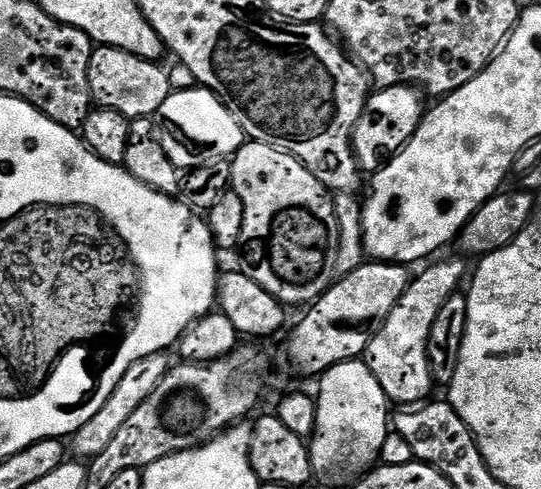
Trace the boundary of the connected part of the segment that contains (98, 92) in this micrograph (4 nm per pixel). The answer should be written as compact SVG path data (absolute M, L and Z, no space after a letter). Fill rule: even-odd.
M97 47L90 58L90 94L95 107L114 110L129 121L143 120L157 115L174 90L170 86L169 69L157 61L138 58L117 48Z

